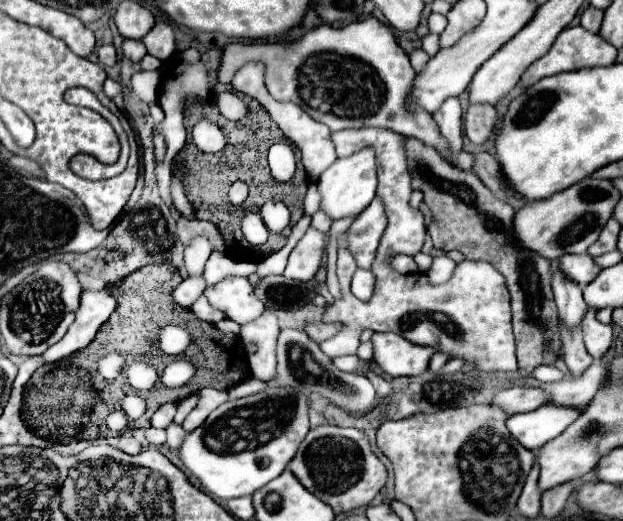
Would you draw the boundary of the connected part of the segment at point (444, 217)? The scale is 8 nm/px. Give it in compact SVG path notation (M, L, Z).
M406 139L406 151L408 151L408 167L412 171L412 189L418 189L424 193L424 203L432 211L432 221L428 223L428 235L432 237L432 243L440 251L452 251L458 249L464 253L470 261L486 261L492 263L506 279L506 287L512 297L512 325L516 335L516 355L518 355L518 367L522 373L532 375L536 365L552 365L560 353L560 331L558 331L558 311L554 303L554 295L550 289L550 261L542 255L536 255L534 251L524 251L524 247L516 247L516 233L512 231L512 219L514 209L500 201L488 187L484 191L484 183L476 173L466 173L464 169L458 169L454 165L448 165L432 147L426 147L418 139Z

